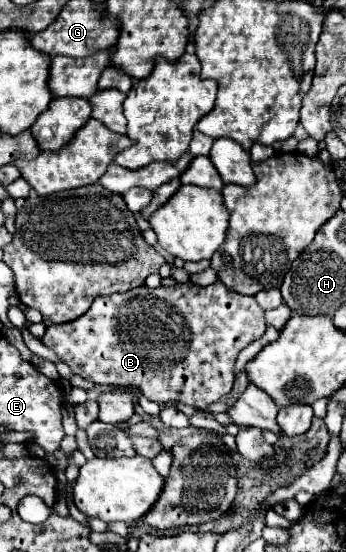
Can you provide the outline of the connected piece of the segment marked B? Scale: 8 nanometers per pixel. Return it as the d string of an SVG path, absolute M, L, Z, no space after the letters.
M217 281L207 287L177 283L173 287L161 285L157 289L147 289L143 285L119 295L97 297L85 317L65 325L49 325L43 335L43 343L53 349L75 375L91 383L123 387L137 385L141 391L145 391L149 401L177 401L195 409L207 409L233 389L233 365L239 351L259 339L263 333L265 317L255 299L243 293L233 293L233 289L225 289L225 285Z

